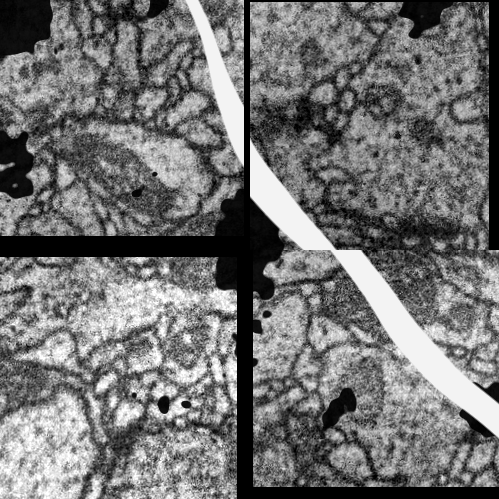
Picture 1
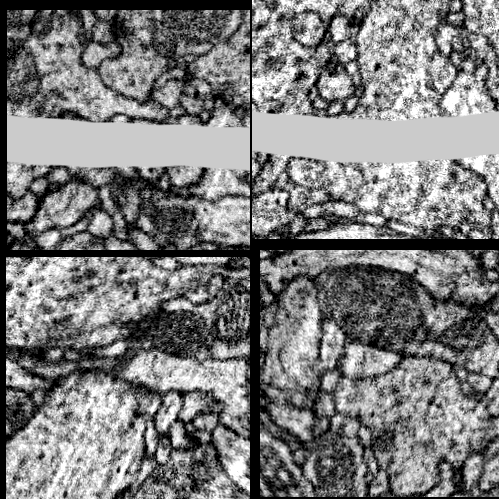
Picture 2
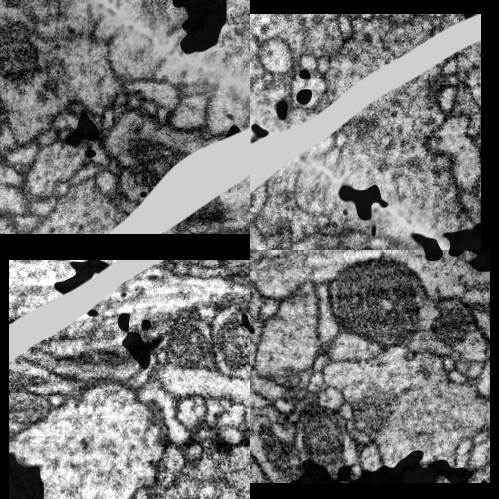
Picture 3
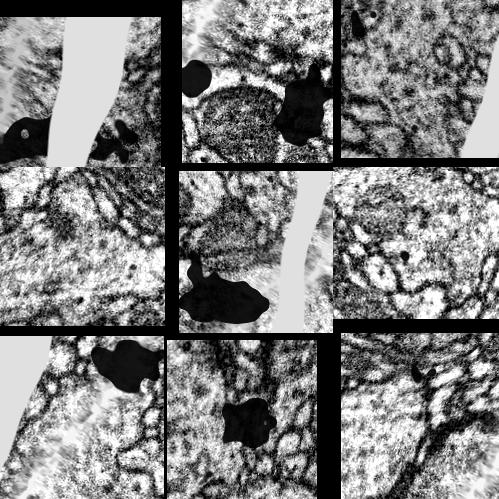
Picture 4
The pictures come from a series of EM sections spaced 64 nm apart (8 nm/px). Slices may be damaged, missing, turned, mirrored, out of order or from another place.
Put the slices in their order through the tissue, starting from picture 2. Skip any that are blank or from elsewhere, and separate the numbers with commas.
2, 3, 4, 1

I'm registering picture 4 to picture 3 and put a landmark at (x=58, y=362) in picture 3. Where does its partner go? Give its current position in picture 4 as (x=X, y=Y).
(x=363, y=339)

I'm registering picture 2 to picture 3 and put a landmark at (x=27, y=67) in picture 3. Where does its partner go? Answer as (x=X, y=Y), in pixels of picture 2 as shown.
(x=25, y=85)

